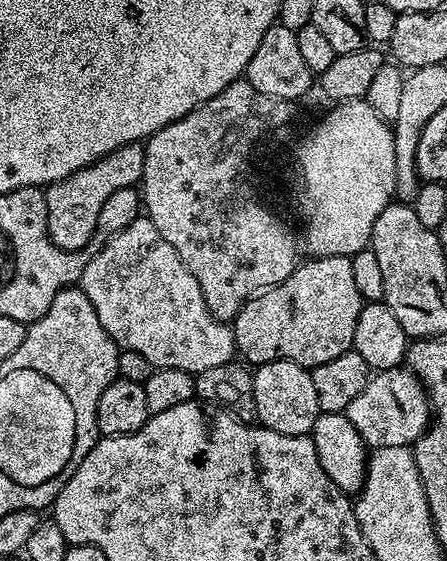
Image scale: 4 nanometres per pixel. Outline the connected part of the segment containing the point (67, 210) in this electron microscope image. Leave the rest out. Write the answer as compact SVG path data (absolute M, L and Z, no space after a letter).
M133 142L116 148L111 154L104 156L101 162L88 166L84 170L77 170L63 182L54 182L45 187L46 227L52 242L64 251L76 251L86 246L99 220L104 200L122 186L141 183L143 164L144 149L139 143Z

